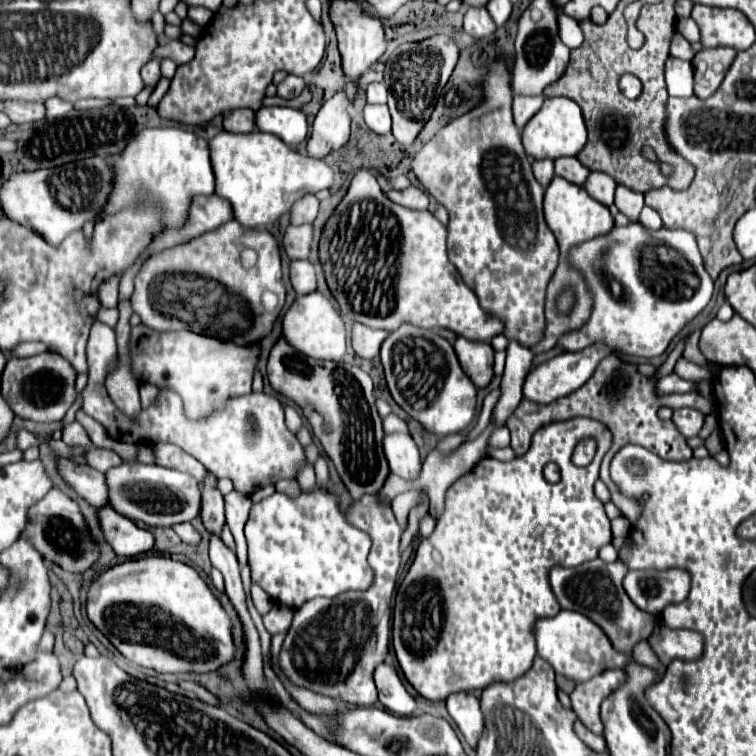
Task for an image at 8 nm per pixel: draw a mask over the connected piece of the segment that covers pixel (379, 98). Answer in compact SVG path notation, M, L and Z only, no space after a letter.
M370 83L366 87L366 100L369 104L386 104L388 99L388 88L384 83Z

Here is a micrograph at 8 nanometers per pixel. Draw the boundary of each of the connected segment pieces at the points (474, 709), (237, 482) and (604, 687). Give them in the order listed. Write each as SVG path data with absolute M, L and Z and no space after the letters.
M468 691L452 693L446 699L446 709L448 709L450 717L454 719L454 723L458 725L464 739L468 741L468 745L474 749L478 743L478 737L484 729L484 719L480 713L478 697Z
M160 389L156 401L130 419L142 431L142 441L174 443L196 457L208 471L234 481L234 489L252 495L266 483L290 479L304 461L304 449L284 423L282 403L274 395L250 393L228 399L226 405L204 419L186 419L182 397L176 391Z
M610 669L604 671L590 681L578 685L570 699L572 699L572 709L580 717L580 721L596 735L602 735L602 719L600 719L600 705L602 701L618 689L622 683L626 683L626 671L624 669Z

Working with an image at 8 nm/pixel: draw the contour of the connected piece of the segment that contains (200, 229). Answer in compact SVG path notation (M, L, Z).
M198 195L190 201L188 219L178 229L166 229L162 235L156 237L156 241L150 245L148 251L140 255L140 261L146 261L150 255L170 249L174 245L186 243L190 239L196 239L198 235L218 229L220 225L228 223L232 219L230 203L218 195Z

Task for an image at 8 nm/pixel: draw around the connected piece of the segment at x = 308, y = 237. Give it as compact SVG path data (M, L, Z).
M290 225L284 235L284 249L290 259L308 259L310 247L312 247L314 227L312 225Z

